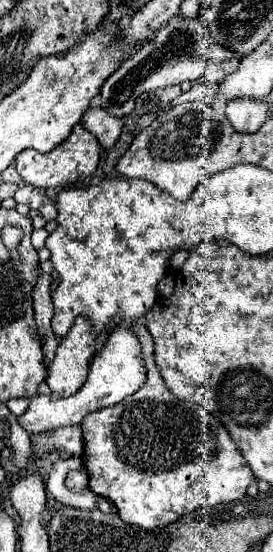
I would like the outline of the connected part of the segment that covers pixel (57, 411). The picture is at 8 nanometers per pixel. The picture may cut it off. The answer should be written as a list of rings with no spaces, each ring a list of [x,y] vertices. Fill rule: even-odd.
[[[120,327],[110,333],[106,345],[102,347],[102,351],[96,355],[96,359],[90,365],[86,383],[74,395],[70,395],[66,399],[50,399],[50,395],[36,395],[36,397],[32,397],[32,403],[26,409],[26,413],[18,417],[18,423],[30,435],[44,433],[48,429],[58,429],[64,425],[80,425],[88,413],[94,413],[102,407],[120,403],[124,397],[138,391],[144,383],[146,383],[146,367],[144,367],[144,359],[142,359],[140,341],[136,339],[132,329]]]

